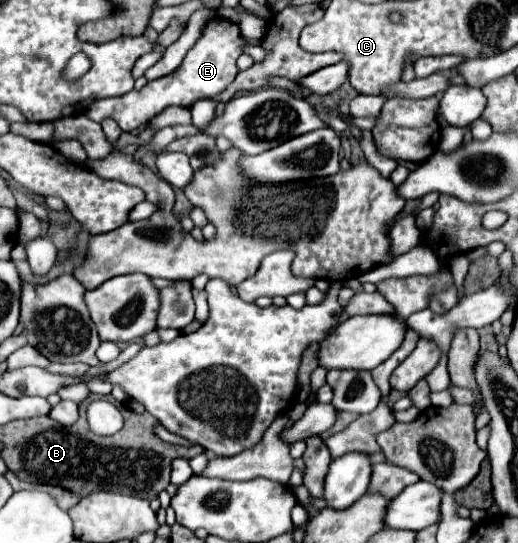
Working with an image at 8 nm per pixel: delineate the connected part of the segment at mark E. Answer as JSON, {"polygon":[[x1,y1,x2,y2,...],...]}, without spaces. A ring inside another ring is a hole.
{"polygon":[[210,19,204,25,202,35,198,37,198,41,194,43,194,47,186,53,182,65,172,71,166,77,160,77,158,81,148,81,138,95,122,95,112,99,112,113,116,113,116,117,124,117,124,121,120,121,120,125,146,125,152,117,156,117,160,111,164,111,170,105,178,105,178,107,192,107,198,99,206,99,206,97,216,97,218,93,222,93,236,77,238,69,236,69,236,59,242,55,240,49,244,45,248,45,250,41,246,41,240,35,240,29,234,21,230,19]]}

